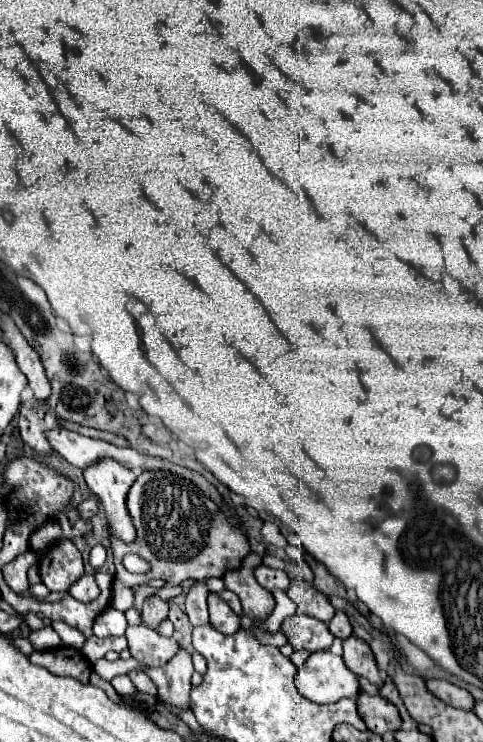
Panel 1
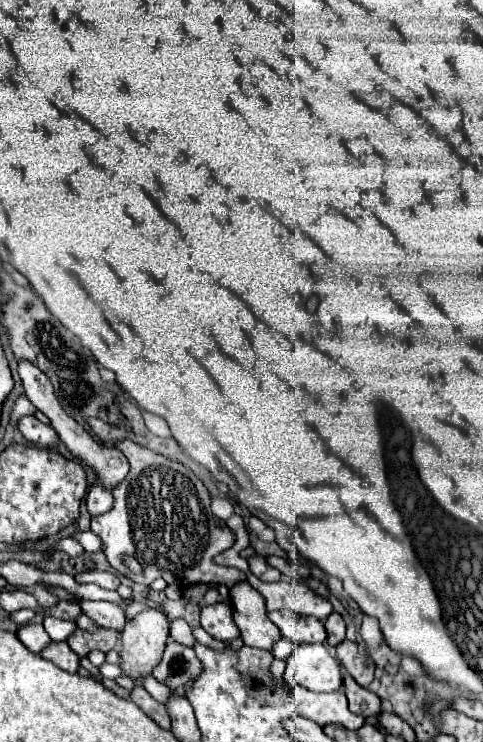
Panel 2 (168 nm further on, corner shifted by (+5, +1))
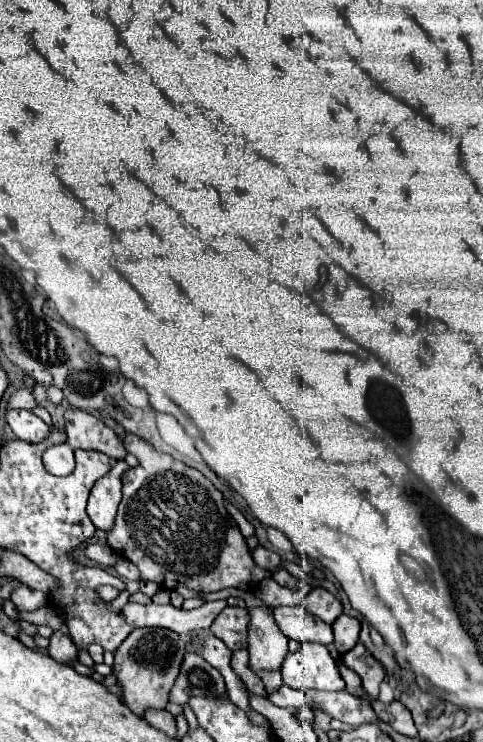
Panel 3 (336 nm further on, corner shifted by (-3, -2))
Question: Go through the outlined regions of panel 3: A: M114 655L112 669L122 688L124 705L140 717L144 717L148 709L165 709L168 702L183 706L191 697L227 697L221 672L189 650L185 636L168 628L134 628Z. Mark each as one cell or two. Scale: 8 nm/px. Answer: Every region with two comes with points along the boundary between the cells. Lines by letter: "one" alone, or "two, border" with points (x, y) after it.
A: two, border (188, 649), (183, 654), (177, 676), (170, 687), (168, 693), (169, 701)

